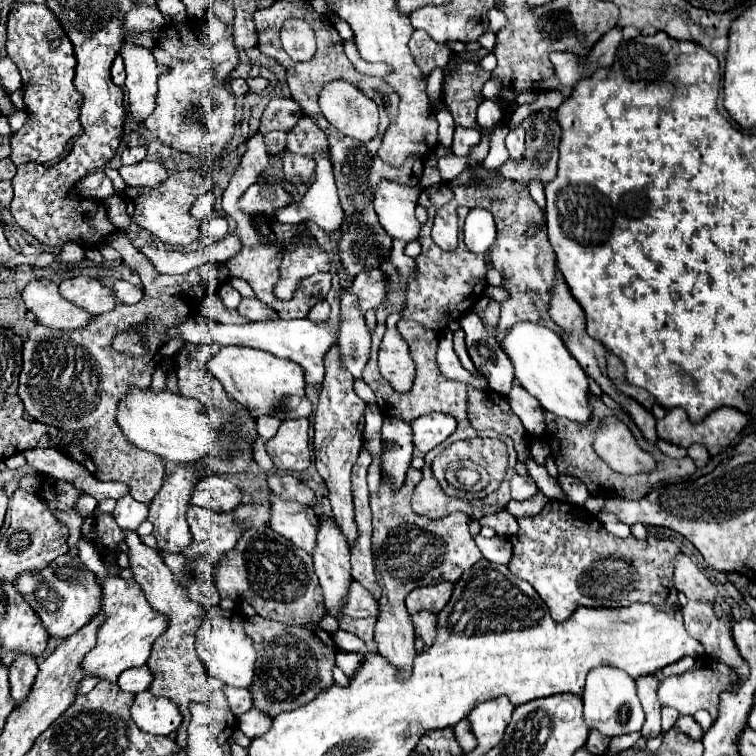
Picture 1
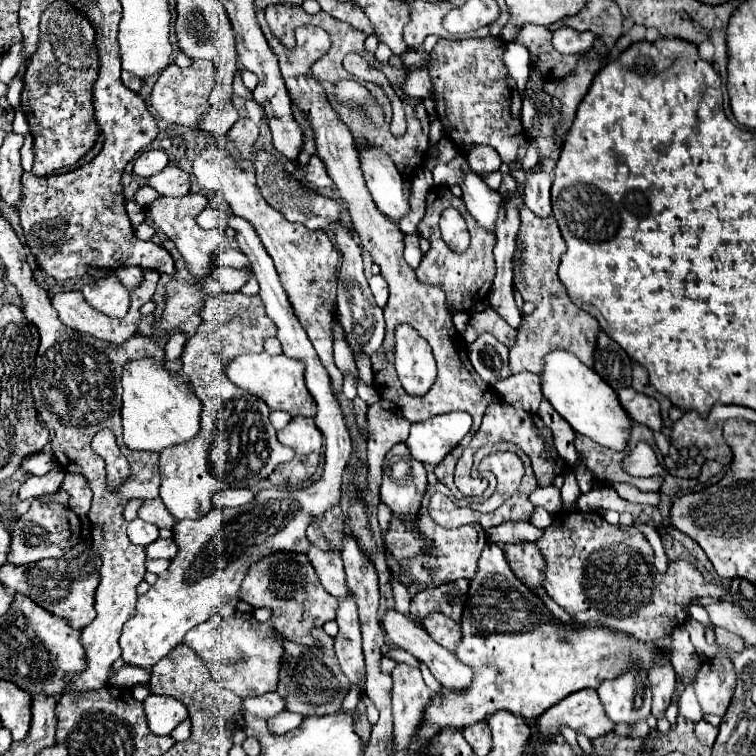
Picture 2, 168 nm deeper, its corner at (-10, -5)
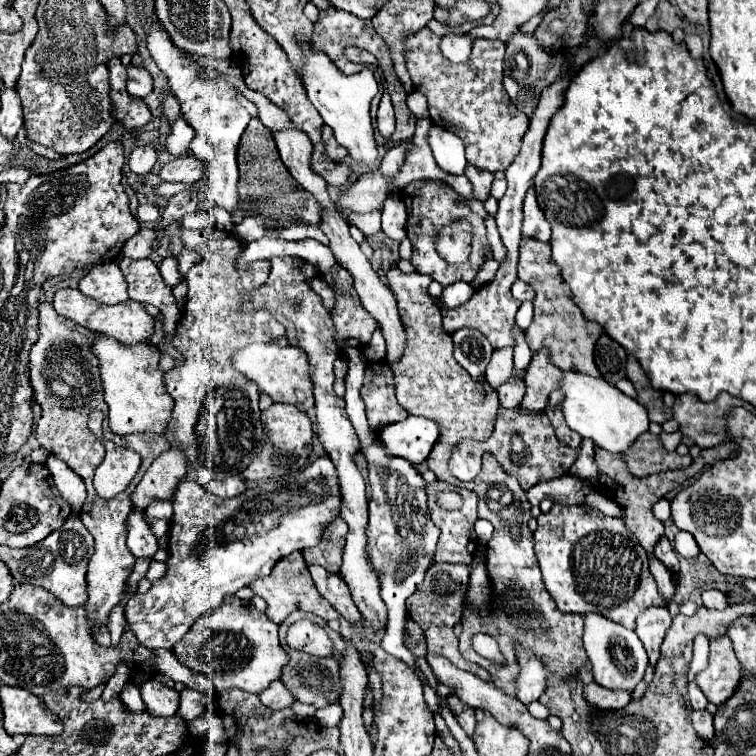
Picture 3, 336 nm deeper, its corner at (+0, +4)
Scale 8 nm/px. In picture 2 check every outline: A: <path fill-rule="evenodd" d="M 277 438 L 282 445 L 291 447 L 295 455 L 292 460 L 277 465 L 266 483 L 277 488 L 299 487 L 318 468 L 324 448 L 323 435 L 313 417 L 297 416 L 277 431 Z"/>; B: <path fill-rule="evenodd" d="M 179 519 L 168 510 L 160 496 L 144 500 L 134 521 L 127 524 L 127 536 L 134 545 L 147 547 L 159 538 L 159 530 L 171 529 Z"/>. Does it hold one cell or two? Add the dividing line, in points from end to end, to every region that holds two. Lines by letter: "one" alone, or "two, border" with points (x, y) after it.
A: one
B: two, border (136, 516), (153, 523), (159, 529)

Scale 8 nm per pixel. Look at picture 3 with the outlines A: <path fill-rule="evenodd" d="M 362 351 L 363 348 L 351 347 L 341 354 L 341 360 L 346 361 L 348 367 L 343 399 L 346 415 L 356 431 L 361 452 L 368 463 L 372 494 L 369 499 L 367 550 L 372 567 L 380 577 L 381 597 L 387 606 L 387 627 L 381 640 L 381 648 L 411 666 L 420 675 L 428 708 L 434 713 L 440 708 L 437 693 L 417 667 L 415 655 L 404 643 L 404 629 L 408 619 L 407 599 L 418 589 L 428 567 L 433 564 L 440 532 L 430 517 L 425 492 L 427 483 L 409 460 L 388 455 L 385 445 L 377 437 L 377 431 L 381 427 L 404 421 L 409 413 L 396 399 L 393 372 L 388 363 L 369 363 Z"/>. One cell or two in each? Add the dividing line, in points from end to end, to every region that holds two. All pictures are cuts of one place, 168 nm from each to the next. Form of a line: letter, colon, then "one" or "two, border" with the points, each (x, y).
A: two, border (368, 362), (359, 393), (363, 401), (367, 424), (376, 433)

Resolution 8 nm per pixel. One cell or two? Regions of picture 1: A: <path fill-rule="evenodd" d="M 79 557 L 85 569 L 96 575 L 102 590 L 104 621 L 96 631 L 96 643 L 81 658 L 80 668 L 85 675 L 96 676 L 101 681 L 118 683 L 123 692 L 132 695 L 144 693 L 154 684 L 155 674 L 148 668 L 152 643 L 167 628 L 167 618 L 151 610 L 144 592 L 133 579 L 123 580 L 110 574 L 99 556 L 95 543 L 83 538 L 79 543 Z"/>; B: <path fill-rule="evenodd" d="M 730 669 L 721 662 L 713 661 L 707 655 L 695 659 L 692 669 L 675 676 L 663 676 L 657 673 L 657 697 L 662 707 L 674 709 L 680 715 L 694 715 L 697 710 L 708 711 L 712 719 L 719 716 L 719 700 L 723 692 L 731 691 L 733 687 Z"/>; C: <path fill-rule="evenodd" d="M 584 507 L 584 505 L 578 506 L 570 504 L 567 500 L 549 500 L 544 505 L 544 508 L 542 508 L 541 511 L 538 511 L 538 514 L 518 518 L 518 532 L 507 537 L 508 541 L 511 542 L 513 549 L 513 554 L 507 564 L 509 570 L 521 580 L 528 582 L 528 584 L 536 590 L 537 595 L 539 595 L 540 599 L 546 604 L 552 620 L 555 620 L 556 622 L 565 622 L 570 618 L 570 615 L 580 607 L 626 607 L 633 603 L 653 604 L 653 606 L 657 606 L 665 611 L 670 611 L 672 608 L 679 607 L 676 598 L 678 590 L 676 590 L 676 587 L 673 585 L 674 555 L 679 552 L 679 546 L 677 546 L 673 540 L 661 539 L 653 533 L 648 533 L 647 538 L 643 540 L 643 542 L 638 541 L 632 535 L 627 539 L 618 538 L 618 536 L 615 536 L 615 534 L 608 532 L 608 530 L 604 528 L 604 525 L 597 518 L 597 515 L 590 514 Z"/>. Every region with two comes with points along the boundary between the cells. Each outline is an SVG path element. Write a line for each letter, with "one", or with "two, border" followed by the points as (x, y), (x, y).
A: two, border (146, 665), (126, 669), (117, 678), (117, 682)
B: one
C: one

